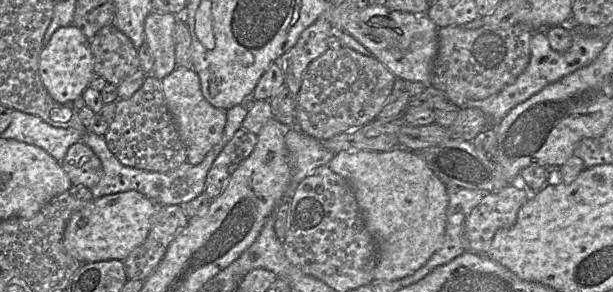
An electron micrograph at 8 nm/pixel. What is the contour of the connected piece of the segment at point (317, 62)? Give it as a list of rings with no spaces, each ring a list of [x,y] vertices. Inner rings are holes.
[[[328,49],[313,60],[304,72],[300,90],[295,97],[295,126],[305,135],[318,141],[358,129],[374,121],[392,93],[396,77],[373,56],[365,56],[353,49]]]

